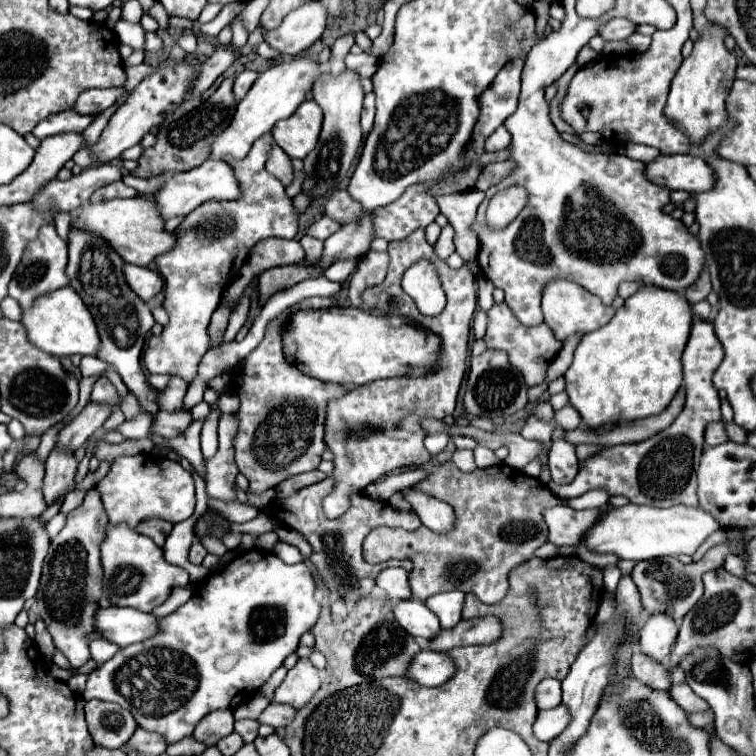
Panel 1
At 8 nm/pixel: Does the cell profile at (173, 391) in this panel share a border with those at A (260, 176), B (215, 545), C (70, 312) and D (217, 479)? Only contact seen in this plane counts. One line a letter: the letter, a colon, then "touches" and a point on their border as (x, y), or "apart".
A: touches (181, 378)
B: apart
C: apart
D: apart

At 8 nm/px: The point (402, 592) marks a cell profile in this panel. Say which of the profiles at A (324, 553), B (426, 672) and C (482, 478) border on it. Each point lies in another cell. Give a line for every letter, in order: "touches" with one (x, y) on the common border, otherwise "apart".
A: touches (393, 566)
B: apart
C: touches (409, 585)

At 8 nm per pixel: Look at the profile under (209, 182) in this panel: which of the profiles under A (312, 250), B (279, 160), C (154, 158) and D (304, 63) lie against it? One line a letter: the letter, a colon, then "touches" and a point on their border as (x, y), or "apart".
A: apart
B: apart
C: touches (190, 169)
D: touches (217, 159)

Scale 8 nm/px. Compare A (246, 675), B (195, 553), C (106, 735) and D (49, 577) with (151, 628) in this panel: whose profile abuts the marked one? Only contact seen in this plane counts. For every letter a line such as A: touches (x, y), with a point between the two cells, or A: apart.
A: touches (145, 640)
B: apart
C: apart
D: touches (94, 619)

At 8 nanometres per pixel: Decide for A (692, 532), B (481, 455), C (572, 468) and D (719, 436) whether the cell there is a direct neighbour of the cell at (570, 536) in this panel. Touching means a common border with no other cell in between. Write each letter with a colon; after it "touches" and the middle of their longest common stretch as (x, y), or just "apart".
A: touches (592, 525)
B: apart
C: apart
D: apart

